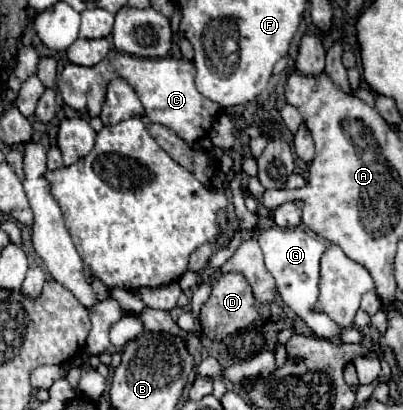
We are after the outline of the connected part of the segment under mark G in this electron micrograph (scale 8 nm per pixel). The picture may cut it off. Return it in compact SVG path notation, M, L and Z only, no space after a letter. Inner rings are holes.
M303 224L287 229L287 231L281 231L277 227L257 229L255 237L257 237L257 241L263 249L265 265L267 265L269 273L273 275L273 279L277 283L277 291L281 295L281 301L287 307L291 307L309 325L309 329L317 337L337 343L337 337L341 333L339 325L333 323L327 315L315 311L315 303L317 303L317 297L319 297L319 259L331 243L319 237L319 235L315 235Z

